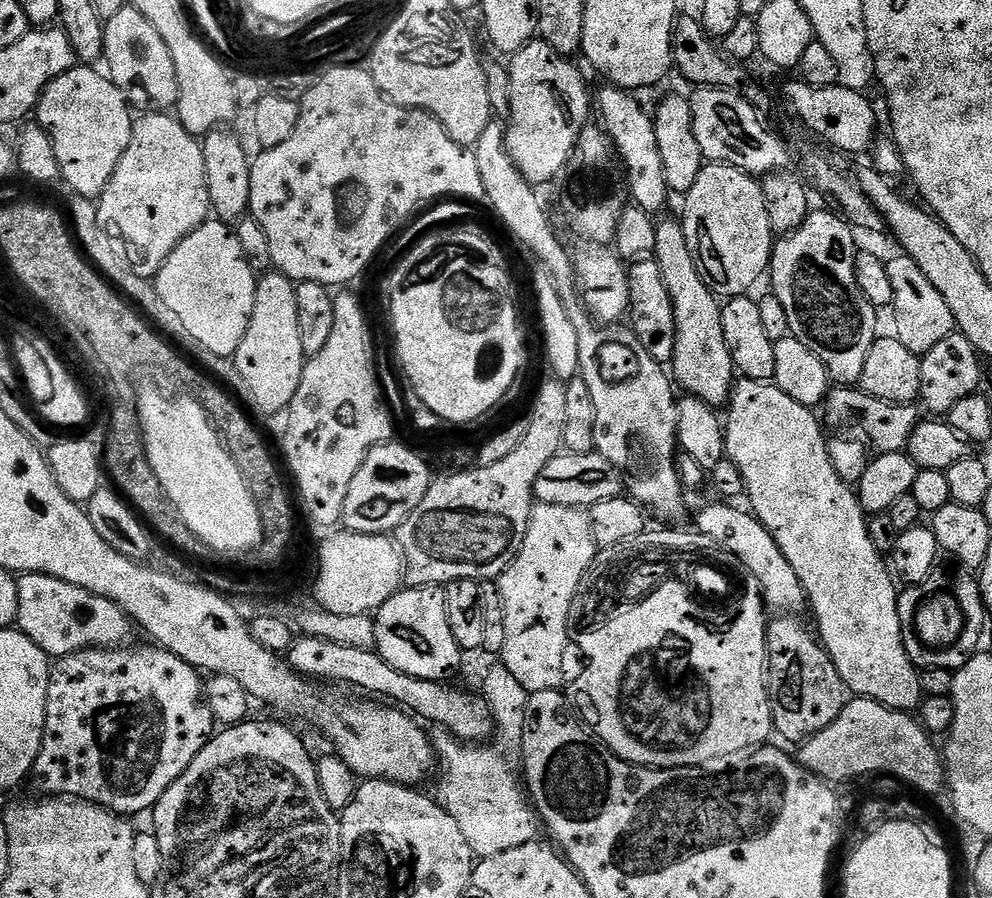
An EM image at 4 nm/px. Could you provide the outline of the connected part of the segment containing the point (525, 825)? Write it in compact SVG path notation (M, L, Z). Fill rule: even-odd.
M496 662L484 678L482 695L494 716L495 733L491 743L487 746L464 743L443 730L433 731L430 736L438 772L440 768L438 802L458 823L467 845L478 858L533 843L537 837L537 821L533 811L526 808L528 802L518 771L524 741L525 710L530 694L502 662Z

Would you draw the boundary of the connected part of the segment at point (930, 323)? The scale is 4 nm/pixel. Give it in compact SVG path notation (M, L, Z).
M897 254L893 260L887 261L887 265L890 286L894 286L896 295L892 299L891 306L891 311L896 312L894 335L902 342L902 346L906 346L906 350L921 357L925 352L929 352L937 342L942 342L942 338L946 338L954 331L956 328L954 314L950 314L950 306L946 306L946 298L942 298L942 294L934 290L930 278L922 274L918 262L914 262L906 255Z

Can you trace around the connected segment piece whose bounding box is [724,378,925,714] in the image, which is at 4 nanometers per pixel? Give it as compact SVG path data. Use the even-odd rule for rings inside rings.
M743 378L735 381L730 403L727 405L726 411L728 411L728 420L726 416L724 443L726 445L727 459L732 460L734 466L738 466L743 491L746 493L746 496L748 492L748 500L752 503L750 505L751 511L760 519L762 526L766 526L766 530L770 530L774 542L778 542L778 550L782 550L782 554L786 554L786 562L790 562L790 566L794 566L794 574L798 574L798 582L804 588L807 607L809 609L812 607L812 612L816 615L814 628L818 633L818 639L823 644L824 649L830 654L830 658L842 678L845 689L853 697L873 700L882 706L893 708L895 712L915 713L919 709L920 701L924 699L925 695L920 685L920 672L916 665L912 663L910 654L906 654L906 646L902 638L902 626L898 618L897 581L894 579L889 565L888 568L884 565L885 557L874 546L872 535L868 529L869 517L860 504L859 495L854 491L853 485L842 482L842 478L838 478L838 470L834 470L834 466L830 462L828 440L826 435L824 436L825 429L822 427L817 413L813 409L794 402L794 398L790 398L790 394L786 394L782 389L776 387L775 383L762 380L746 380Z

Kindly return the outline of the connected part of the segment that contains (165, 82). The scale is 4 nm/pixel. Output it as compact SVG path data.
M126 6L105 23L102 60L103 63L108 63L107 75L116 83L118 90L122 90L122 94L133 109L168 110L175 105L178 98L178 78L174 58L170 58L170 50L166 50L166 42L162 42L162 34L158 34L158 30L154 30L154 26L150 26L148 19L142 14L138 14L138 10Z

